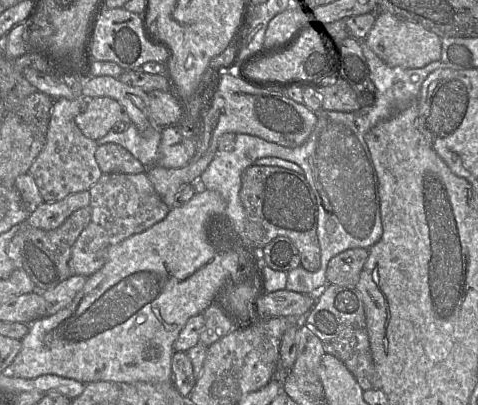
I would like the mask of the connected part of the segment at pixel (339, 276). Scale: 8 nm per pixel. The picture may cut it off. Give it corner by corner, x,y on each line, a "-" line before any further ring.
353,248
334,256
327,266
327,284
356,287
367,261
368,252
366,248

